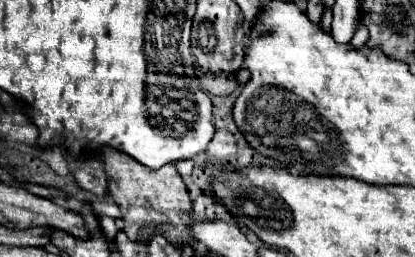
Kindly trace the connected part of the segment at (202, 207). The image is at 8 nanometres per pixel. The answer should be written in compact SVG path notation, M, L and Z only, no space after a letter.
M201 195L193 201L193 213L199 217L199 221L215 219L215 201L207 195Z

